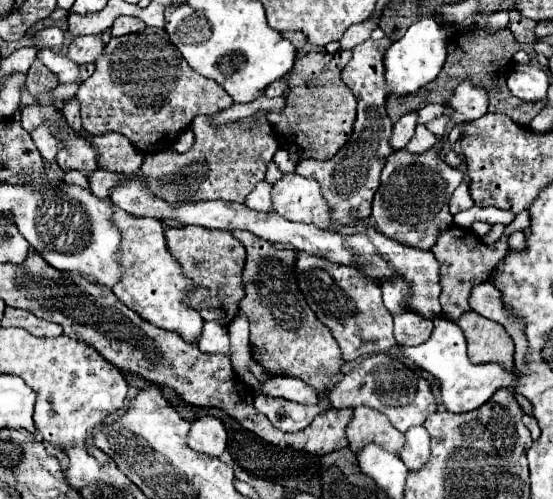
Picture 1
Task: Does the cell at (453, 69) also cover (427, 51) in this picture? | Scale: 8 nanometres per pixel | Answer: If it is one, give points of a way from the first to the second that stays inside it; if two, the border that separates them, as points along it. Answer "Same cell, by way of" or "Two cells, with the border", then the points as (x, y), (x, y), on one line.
Two cells, with the border (387, 97), (413, 94), (422, 86), (428, 84), (428, 82), (432, 82), (444, 67), (447, 47), (452, 36)

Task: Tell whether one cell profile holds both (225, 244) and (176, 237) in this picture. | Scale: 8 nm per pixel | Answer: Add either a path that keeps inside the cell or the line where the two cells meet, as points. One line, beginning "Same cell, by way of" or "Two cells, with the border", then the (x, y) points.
Same cell, by way of (176, 247)

